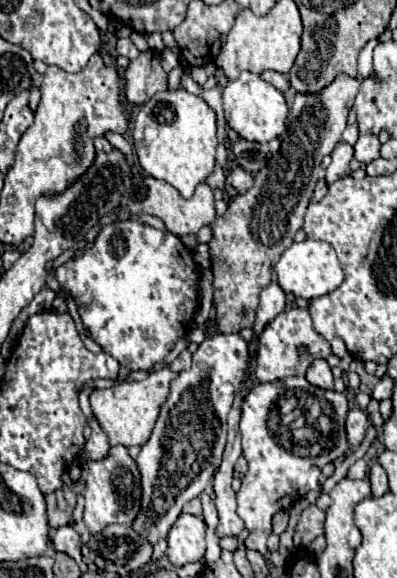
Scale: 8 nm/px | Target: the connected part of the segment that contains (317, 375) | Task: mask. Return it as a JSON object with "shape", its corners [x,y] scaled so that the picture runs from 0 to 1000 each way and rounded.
{"shape":[[[798,621],[778,631],[773,638],[773,659],[793,670],[809,673],[834,673],[839,670],[839,649],[834,649],[834,635],[819,621]]]}

